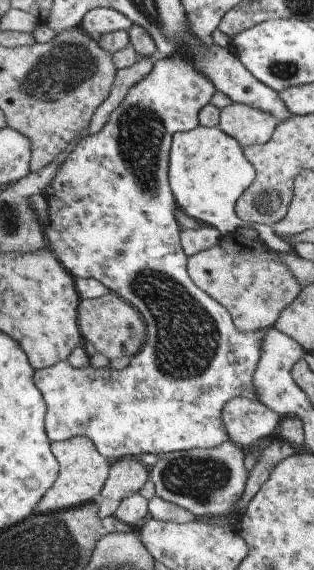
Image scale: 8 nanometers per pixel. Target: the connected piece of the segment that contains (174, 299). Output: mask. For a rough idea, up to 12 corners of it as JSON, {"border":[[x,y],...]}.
{"border":[[156,57],[43,196],[51,248],[141,312],[122,371],[36,370],[50,440],[214,448],[262,330],[190,280],[170,136],[214,85]]}

